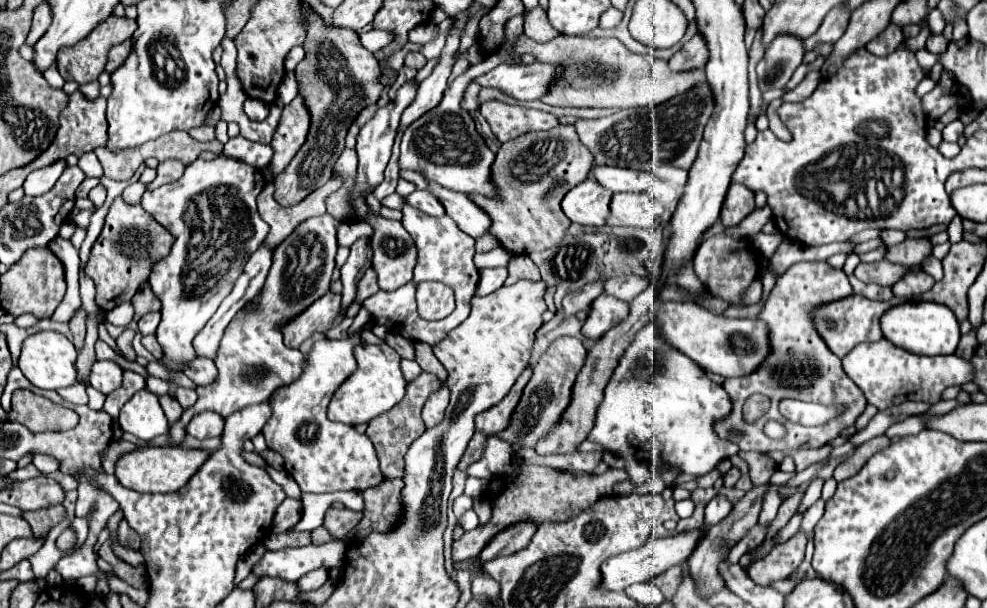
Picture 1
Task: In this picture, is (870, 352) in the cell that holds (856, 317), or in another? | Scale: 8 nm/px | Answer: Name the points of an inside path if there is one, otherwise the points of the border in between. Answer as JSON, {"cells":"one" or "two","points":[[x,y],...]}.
{"cells":"two","points":[[841,358],[848,356],[848,353],[851,353],[852,349],[855,349],[858,345],[860,345],[860,343],[876,342],[884,338]]}

